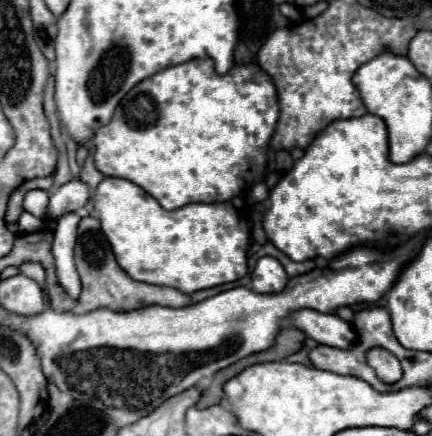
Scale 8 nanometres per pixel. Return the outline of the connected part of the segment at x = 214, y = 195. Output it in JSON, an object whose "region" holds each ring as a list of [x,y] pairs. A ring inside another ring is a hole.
{"region":[[[195,58],[177,66],[169,66],[145,80],[141,80],[137,86],[133,86],[129,90],[129,94],[123,98],[121,102],[123,108],[117,108],[111,122],[107,126],[101,126],[95,132],[95,168],[101,170],[105,176],[117,176],[117,178],[127,178],[131,182],[135,182],[137,186],[141,186],[145,192],[149,192],[165,210],[177,210],[185,204],[191,202],[227,202],[231,198],[239,195],[245,189],[250,187],[250,182],[245,178],[256,178],[261,180],[265,177],[265,170],[267,166],[267,148],[269,148],[269,140],[275,132],[277,126],[277,118],[279,118],[279,104],[277,104],[277,90],[275,84],[271,80],[269,74],[265,74],[261,70],[259,64],[239,64],[233,66],[227,74],[217,74],[213,60],[211,58]],[[145,100],[149,100],[149,104],[153,108],[129,108],[129,106],[145,106]]]}

